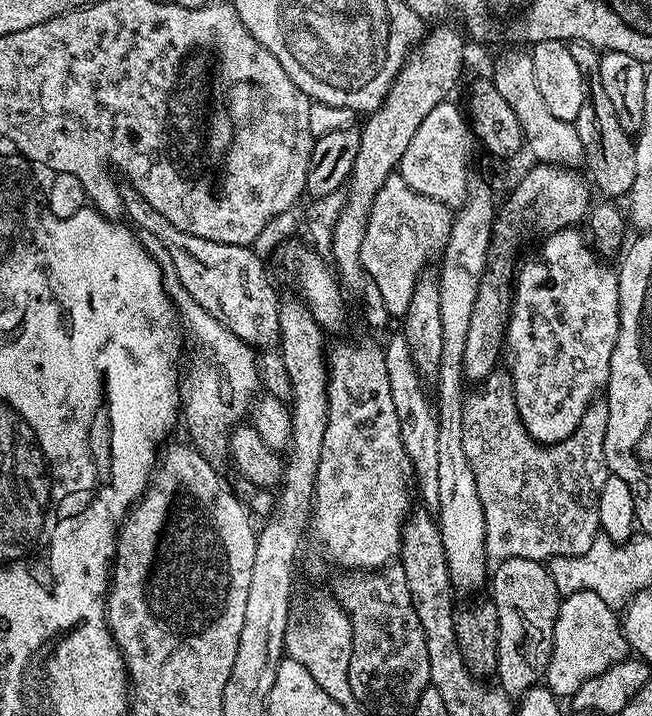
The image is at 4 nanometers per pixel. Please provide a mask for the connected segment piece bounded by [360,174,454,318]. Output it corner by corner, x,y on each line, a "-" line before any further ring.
398,174
388,176
374,194
362,238
360,267
374,282
374,286
378,286
389,317
402,318
406,314
416,281
425,271
424,263
431,256
439,257
447,244
453,215
451,207
416,193

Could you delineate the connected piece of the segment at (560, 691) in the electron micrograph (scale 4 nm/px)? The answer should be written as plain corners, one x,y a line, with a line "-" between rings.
582,590
561,599
558,618
554,622
552,657
546,673
546,686
554,695
571,698
578,686
586,682
586,678
594,678
594,674
610,670
610,666
629,659
629,656
630,649
624,637
621,619
614,608
598,594

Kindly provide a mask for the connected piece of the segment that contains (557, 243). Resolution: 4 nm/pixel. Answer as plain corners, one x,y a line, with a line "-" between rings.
575,227
547,233
540,249
518,268
511,293
511,308
507,315
504,334
507,375
512,382
512,393
522,426
539,444
557,444
576,432
582,414
597,399
596,392
605,387
610,374
610,358
618,342
620,329
620,299
618,276
603,264
589,241
579,236

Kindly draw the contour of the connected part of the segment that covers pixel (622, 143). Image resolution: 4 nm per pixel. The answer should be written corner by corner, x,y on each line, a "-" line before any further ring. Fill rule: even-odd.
581,40
571,41
568,44
568,49
574,62
578,62
578,70
582,70
582,74
586,78
586,95
582,102
582,110
578,110
578,118
575,122
578,138
582,138
583,167
588,168
587,175
590,177
595,191
597,193
600,191
604,195
601,197
627,197
628,191
634,186
636,145
629,132
622,130
622,126
618,122
618,114
600,81
601,53
594,46

